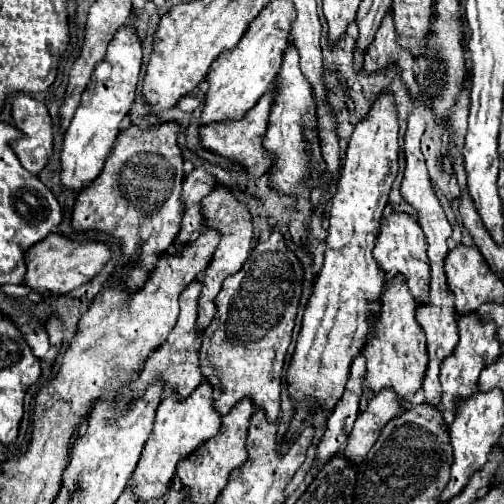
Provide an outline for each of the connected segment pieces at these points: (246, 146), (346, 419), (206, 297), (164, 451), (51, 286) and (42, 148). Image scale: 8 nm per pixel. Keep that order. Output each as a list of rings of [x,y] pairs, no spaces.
[[[277,89],[265,93],[257,101],[257,105],[245,113],[243,119],[237,119],[233,123],[225,121],[225,123],[203,125],[199,131],[201,133],[201,145],[223,155],[223,157],[229,157],[229,159],[243,163],[253,177],[261,177],[269,169],[269,155],[265,155],[265,151],[261,151],[261,139],[265,137],[265,127],[269,123],[269,111],[273,109],[273,95],[277,95]]]
[[[345,391],[343,397],[337,401],[337,407],[329,415],[327,421],[327,431],[317,447],[317,457],[321,461],[329,459],[333,453],[341,451],[349,439],[351,427],[359,415],[359,393]]]
[[[217,185],[205,199],[203,199],[203,215],[207,219],[207,225],[209,227],[215,227],[221,231],[221,243],[217,245],[215,253],[213,253],[213,259],[207,267],[207,271],[203,273],[203,291],[201,291],[201,297],[199,297],[199,319],[197,319],[197,329],[205,329],[213,315],[215,315],[215,297],[217,293],[221,291],[221,285],[225,281],[227,275],[231,273],[237,273],[241,269],[241,265],[245,263],[245,259],[249,257],[249,251],[255,243],[255,237],[253,237],[253,223],[251,223],[251,213],[249,213],[249,207],[245,203],[241,203],[237,199],[237,195],[233,193],[231,187],[227,185]]]
[[[201,383],[185,399],[179,399],[179,395],[171,391],[171,395],[167,395],[157,407],[153,431],[143,447],[141,459],[133,473],[133,483],[137,485],[135,489],[137,501],[161,497],[167,485],[171,483],[177,461],[191,455],[203,441],[217,435],[219,429],[221,429],[221,415],[217,415],[217,409],[213,409],[213,385],[211,383]]]
[[[53,233],[47,239],[39,241],[33,249],[27,251],[27,273],[25,273],[25,285],[35,289],[37,293],[51,291],[53,295],[69,293],[83,283],[91,281],[101,267],[111,259],[111,249],[107,243],[101,241],[73,241],[61,233]]]
[[[17,95],[11,101],[13,119],[19,131],[25,133],[17,143],[13,141],[13,149],[21,161],[21,165],[39,175],[49,159],[53,157],[53,121],[47,107],[35,101],[29,95]]]

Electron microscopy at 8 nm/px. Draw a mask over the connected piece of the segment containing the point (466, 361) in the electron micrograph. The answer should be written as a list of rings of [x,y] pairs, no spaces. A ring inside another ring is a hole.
[[[475,311],[467,313],[467,315],[459,315],[457,319],[457,327],[459,327],[459,343],[455,347],[455,351],[441,363],[441,373],[439,373],[439,381],[441,381],[441,403],[447,411],[455,411],[455,397],[469,397],[471,393],[475,393],[479,389],[479,373],[487,363],[493,363],[493,359],[497,359],[497,355],[501,353],[501,341],[497,337],[497,325],[493,321],[485,321],[481,319]]]

